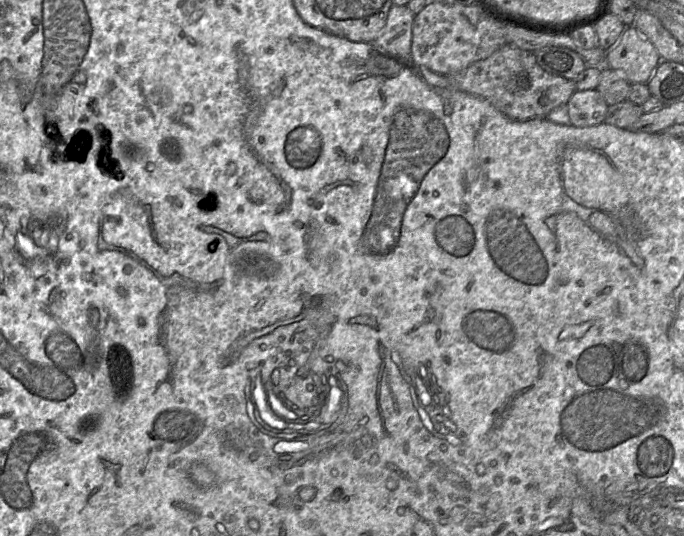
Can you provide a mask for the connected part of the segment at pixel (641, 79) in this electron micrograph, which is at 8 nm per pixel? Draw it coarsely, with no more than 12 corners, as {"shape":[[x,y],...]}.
{"shape":[[634,26],[606,51],[604,66],[647,83],[661,57]]}

